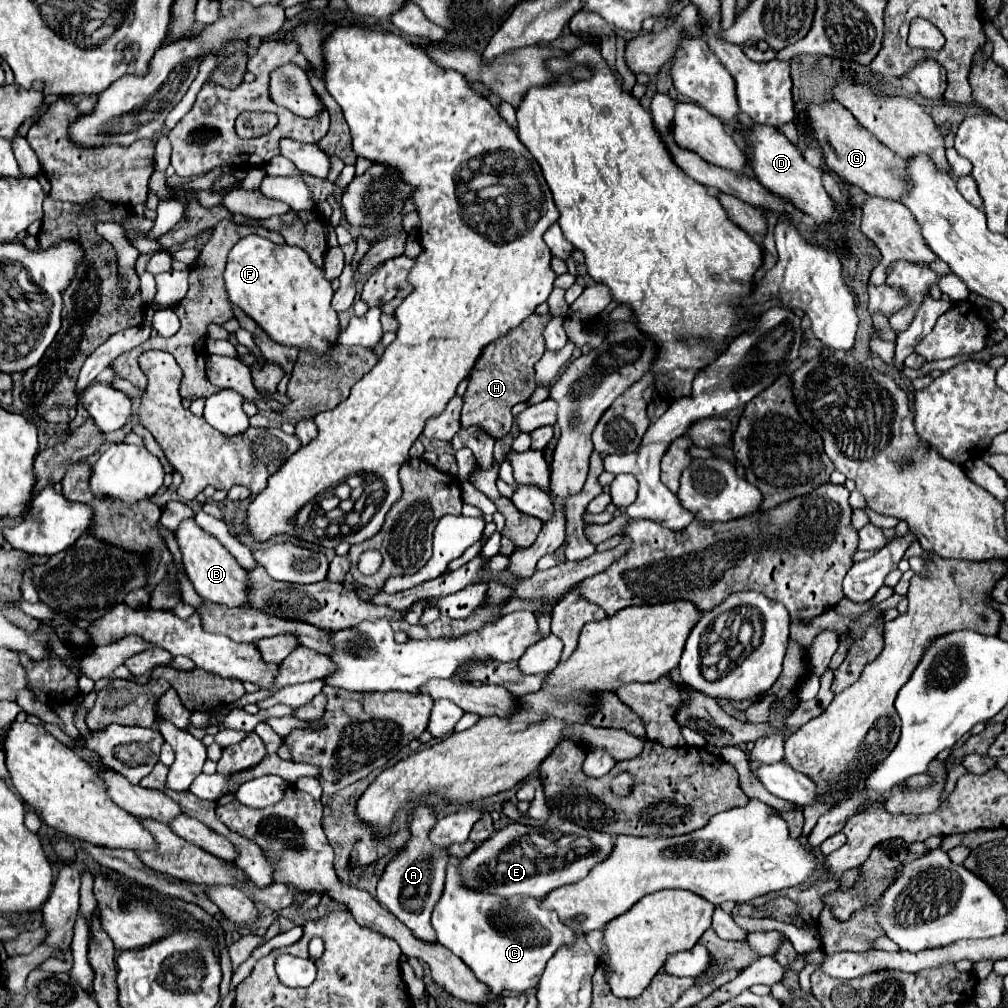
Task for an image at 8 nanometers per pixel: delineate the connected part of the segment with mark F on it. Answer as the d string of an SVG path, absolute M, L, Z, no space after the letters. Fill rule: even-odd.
M256 234L246 236L230 250L224 280L226 280L226 290L232 304L242 308L274 342L288 348L306 350L308 354L314 354L318 358L326 356L328 350L336 346L342 328L340 328L338 312L330 304L334 290L330 282L324 278L324 272L312 264L312 260L308 258L304 250L296 246L288 246L288 244L278 246Z

